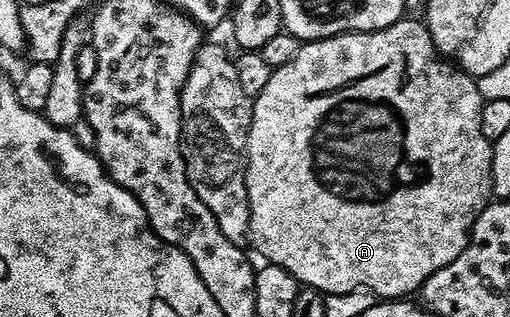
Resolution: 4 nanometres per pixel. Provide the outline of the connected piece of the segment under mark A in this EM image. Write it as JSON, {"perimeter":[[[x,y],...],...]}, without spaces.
{"perimeter":[[[403,16],[383,30],[337,34],[331,38],[318,38],[315,42],[303,41],[300,52],[296,52],[296,56],[292,56],[292,60],[288,60],[288,64],[275,66],[271,69],[268,76],[268,84],[264,87],[264,92],[260,92],[257,98],[253,99],[252,124],[246,137],[246,187],[248,188],[248,208],[250,209],[249,245],[251,247],[254,246],[255,252],[269,265],[284,268],[284,272],[291,274],[303,287],[318,290],[324,296],[331,296],[330,294],[350,294],[353,290],[371,290],[372,293],[378,294],[374,296],[382,300],[402,300],[407,296],[413,295],[410,294],[413,290],[414,293],[421,291],[426,278],[432,276],[432,272],[452,264],[452,260],[456,260],[456,256],[460,256],[460,252],[464,252],[464,248],[470,243],[470,230],[474,226],[476,216],[480,216],[480,212],[492,201],[492,195],[494,194],[494,181],[492,180],[492,156],[494,155],[494,148],[492,143],[484,136],[484,132],[480,132],[480,112],[482,111],[484,100],[478,91],[477,81],[467,74],[465,70],[459,70],[457,66],[443,58],[434,46],[432,36],[426,31],[425,21],[418,19],[417,22],[414,18],[417,17]]]}

